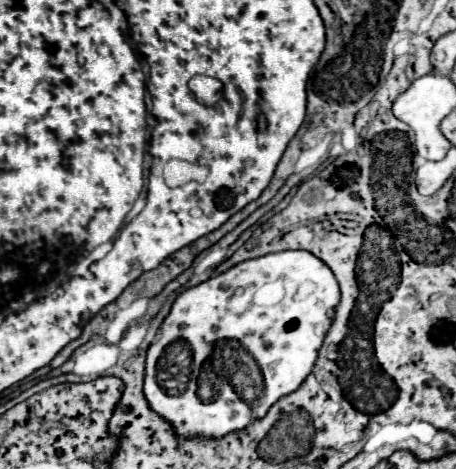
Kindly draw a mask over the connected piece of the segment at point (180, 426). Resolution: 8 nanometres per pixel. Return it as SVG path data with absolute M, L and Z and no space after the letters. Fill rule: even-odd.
M278 251L270 253L258 259L250 259L244 263L238 263L236 267L228 269L226 273L220 273L214 279L208 279L206 283L200 283L198 287L192 287L184 293L178 295L178 299L172 305L172 311L164 319L160 331L160 339L150 345L148 357L146 357L146 379L144 379L144 395L150 403L150 407L164 417L166 421L172 423L174 431L178 437L222 437L226 433L232 433L234 429L244 429L248 427L254 419L260 419L266 415L266 411L284 395L296 391L300 383L306 379L306 375L312 371L314 361L318 357L318 351L322 347L322 341L326 337L326 331L330 329L330 311L338 305L340 301L340 289L334 273L312 253L308 251Z

